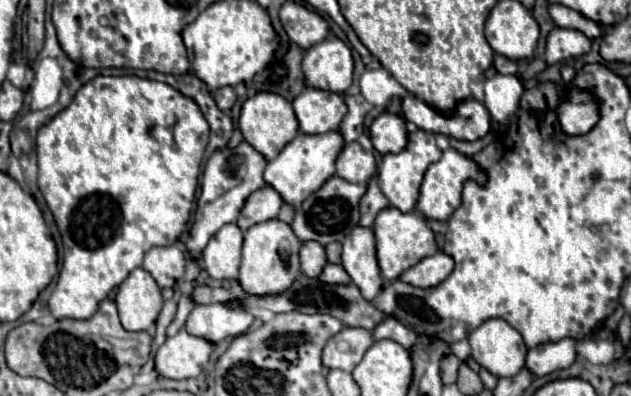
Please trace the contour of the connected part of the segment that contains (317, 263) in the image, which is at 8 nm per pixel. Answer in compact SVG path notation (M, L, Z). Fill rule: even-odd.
M305 241L301 247L301 271L307 277L319 277L325 265L327 265L325 247L317 245L317 241Z

